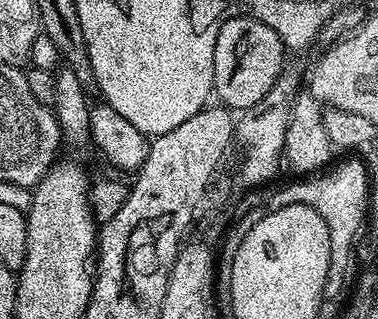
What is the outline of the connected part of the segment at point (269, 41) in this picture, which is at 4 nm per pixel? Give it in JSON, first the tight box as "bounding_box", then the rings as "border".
{"bounding_box":[212,16,284,110],"border":[[[233,16],[224,21],[220,26],[220,34],[216,38],[216,50],[212,58],[212,74],[214,75],[214,92],[219,96],[221,103],[231,110],[249,110],[255,104],[261,102],[272,90],[275,80],[283,71],[282,55],[284,49],[276,30],[272,30],[270,25],[252,20],[244,16]]]}

